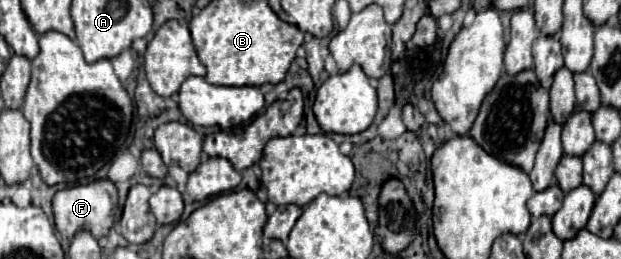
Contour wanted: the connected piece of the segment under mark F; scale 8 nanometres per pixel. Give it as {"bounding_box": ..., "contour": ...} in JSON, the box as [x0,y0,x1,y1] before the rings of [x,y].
{"bounding_box":[53,179,115,239],"contour":[[[103,179],[103,181],[89,183],[89,185],[77,185],[77,187],[57,191],[57,195],[53,197],[53,213],[55,213],[57,231],[67,239],[71,239],[79,231],[91,231],[95,239],[105,237],[113,225],[113,215],[111,215],[113,189],[115,185],[109,179]]]}

